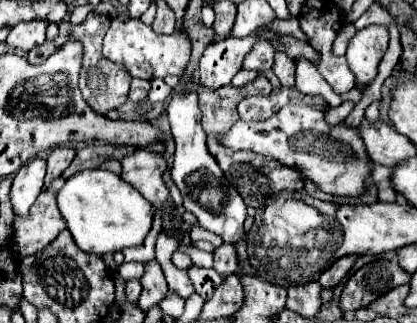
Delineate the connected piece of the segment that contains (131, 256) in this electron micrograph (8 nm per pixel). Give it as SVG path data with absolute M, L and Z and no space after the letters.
M161 210L156 211L152 230L149 232L148 238L144 240L144 244L140 244L140 246L136 246L136 248L126 248L126 250L122 250L124 260L140 260L140 262L152 262L152 260L156 260L154 242L156 242L156 238L162 229L162 215Z

